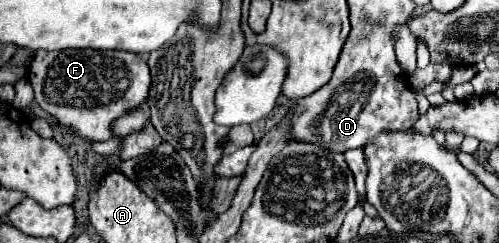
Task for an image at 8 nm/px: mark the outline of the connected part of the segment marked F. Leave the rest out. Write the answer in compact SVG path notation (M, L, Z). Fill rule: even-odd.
M38 50L28 70L28 82L32 84L36 102L44 112L54 116L62 126L76 132L78 136L96 142L96 140L110 140L112 122L146 102L150 86L150 68L142 60L142 56L118 50L60 50L60 52Z

